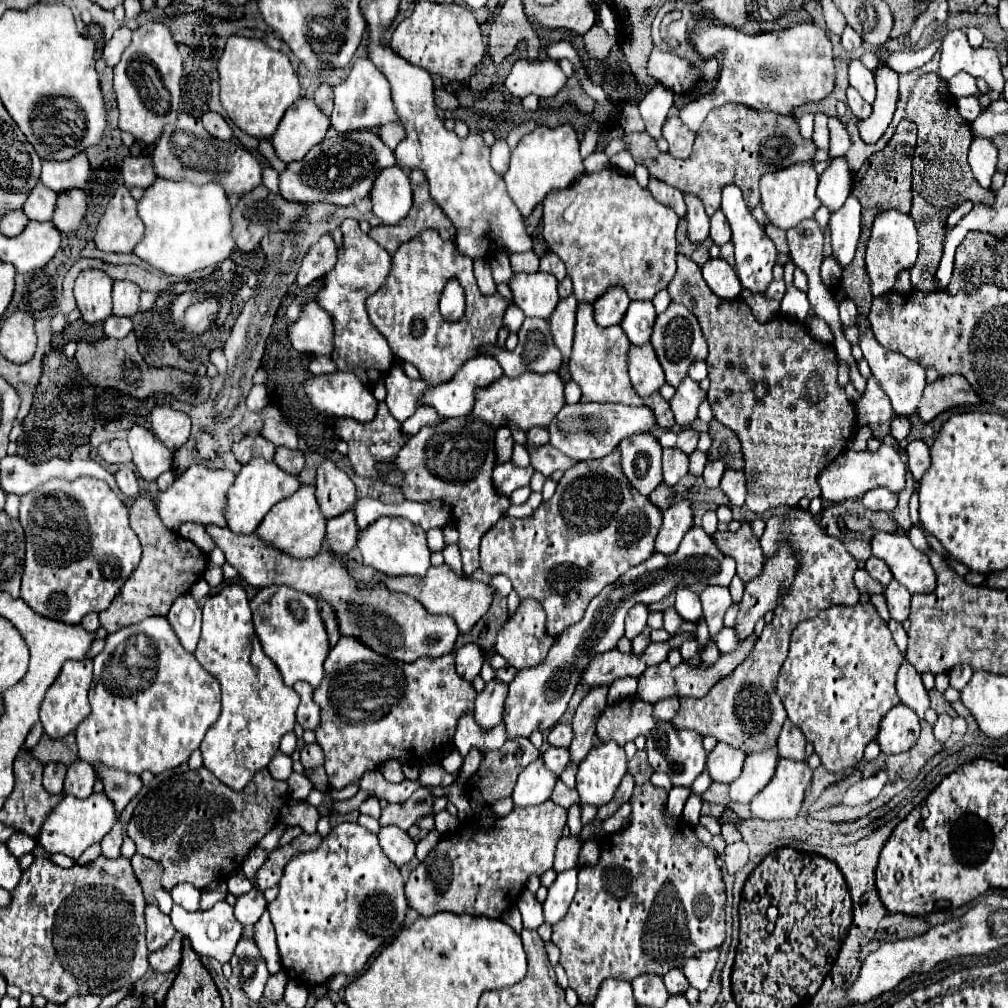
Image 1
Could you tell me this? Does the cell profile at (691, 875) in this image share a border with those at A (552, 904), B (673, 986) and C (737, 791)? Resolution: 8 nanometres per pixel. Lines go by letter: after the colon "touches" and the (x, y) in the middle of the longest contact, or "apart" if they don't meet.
A: touches (572, 899)
B: touches (672, 969)
C: apart

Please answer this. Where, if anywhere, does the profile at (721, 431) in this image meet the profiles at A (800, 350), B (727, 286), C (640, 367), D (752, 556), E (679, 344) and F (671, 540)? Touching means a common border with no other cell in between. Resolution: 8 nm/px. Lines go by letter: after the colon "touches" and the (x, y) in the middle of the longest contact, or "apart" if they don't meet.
A: touches (737, 439)
B: apart
C: apart
D: apart
E: apart
F: apart

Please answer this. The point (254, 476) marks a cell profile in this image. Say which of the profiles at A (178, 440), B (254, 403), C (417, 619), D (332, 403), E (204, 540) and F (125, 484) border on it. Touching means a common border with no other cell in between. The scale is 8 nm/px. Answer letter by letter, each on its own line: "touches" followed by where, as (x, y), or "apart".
A: apart
B: apart
C: touches (237, 532)
D: apart
E: apart
F: apart

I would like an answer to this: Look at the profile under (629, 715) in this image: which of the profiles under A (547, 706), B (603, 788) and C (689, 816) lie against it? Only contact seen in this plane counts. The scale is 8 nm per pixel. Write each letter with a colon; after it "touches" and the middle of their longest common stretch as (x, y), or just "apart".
A: apart
B: touches (610, 741)
C: apart

